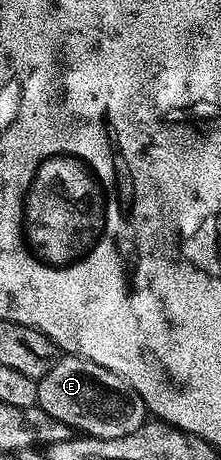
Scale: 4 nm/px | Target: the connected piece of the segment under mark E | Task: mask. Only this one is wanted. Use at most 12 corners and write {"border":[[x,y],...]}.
{"border":[[78,354],[37,379],[38,407],[92,438],[148,421],[124,376]]}

